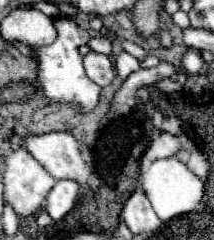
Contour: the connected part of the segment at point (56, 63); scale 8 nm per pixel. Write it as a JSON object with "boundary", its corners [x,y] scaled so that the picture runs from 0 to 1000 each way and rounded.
{"boundary":[[[276,71],[257,79],[257,113],[266,113],[266,163],[220,188],[220,196],[182,196],[182,338],[192,363],[210,371],[210,396],[248,421],[313,421],[313,429],[350,429],[369,438],[379,471],[425,463],[453,421],[463,421],[463,388],[472,363],[444,354],[388,288],[388,238],[369,221],[369,196],[397,188],[416,171],[416,138],[397,121],[369,121],[332,71]]]}

